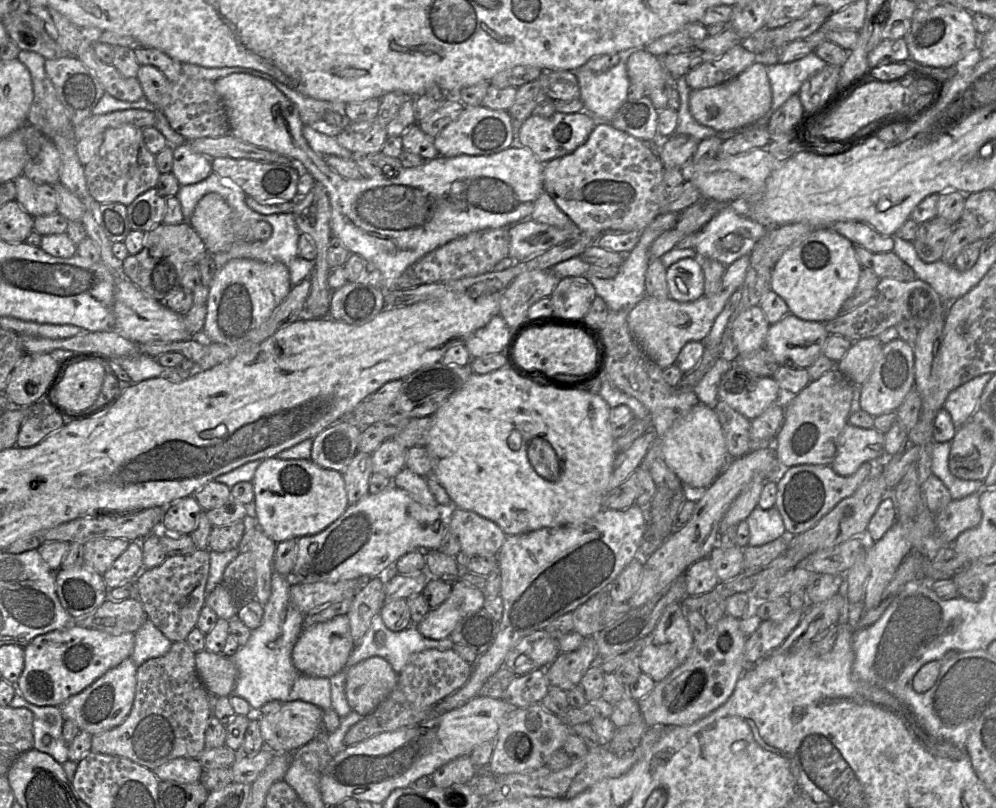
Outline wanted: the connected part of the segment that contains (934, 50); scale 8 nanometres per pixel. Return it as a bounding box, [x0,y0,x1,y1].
[904,5,978,68]

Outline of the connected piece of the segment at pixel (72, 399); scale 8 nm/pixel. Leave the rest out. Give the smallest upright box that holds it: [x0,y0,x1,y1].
[45,360,104,412]

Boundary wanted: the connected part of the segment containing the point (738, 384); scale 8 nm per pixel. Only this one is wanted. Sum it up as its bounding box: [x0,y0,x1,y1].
[718,365,783,420]

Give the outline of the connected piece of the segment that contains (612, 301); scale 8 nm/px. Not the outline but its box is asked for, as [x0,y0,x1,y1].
[585,226,664,311]

